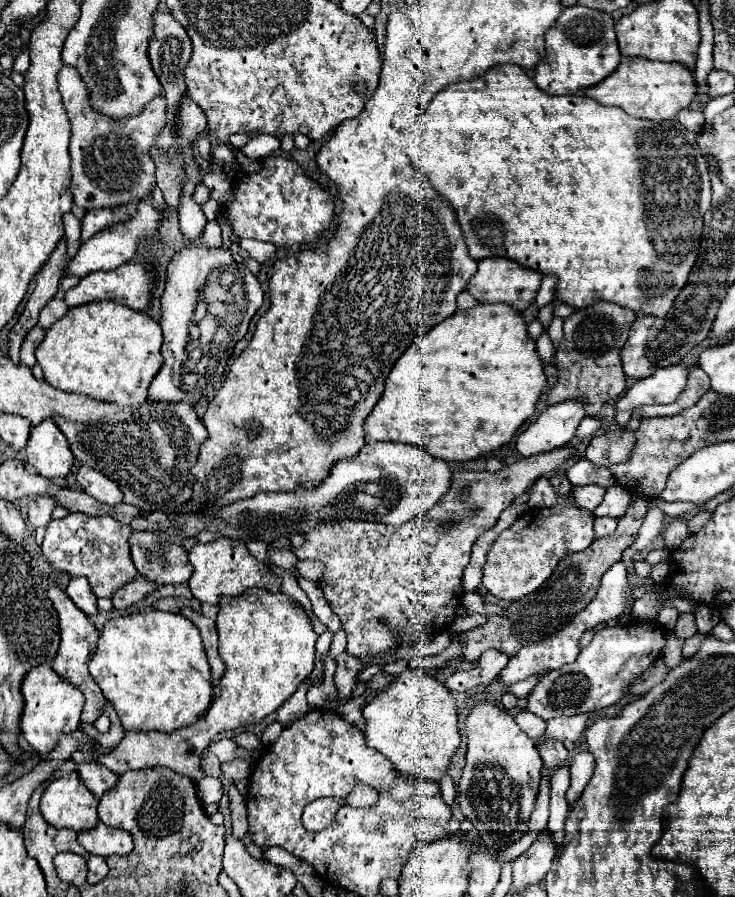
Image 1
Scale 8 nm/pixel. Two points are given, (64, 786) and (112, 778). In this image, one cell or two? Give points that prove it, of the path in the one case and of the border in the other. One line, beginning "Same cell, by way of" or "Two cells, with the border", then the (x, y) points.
Two cells, with the border (77, 771), (84, 785), (99, 800)

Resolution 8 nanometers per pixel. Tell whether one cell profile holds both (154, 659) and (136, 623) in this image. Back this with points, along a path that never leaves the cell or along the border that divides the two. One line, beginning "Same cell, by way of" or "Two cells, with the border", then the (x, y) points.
Same cell, by way of (148, 640)

